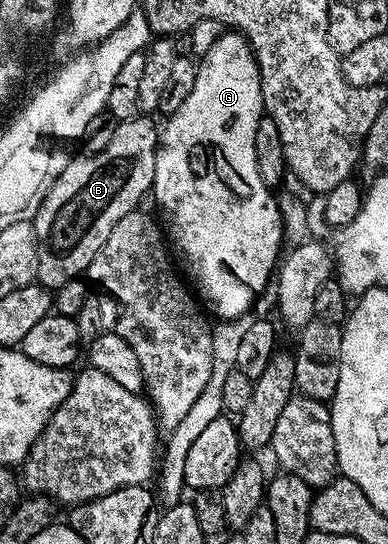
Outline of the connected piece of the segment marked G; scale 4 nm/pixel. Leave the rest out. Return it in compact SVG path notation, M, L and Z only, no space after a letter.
M224 31L220 35L220 39L216 39L216 43L212 43L212 47L208 47L208 51L201 54L197 66L196 84L192 86L188 99L184 99L180 111L171 113L165 118L166 126L164 124L161 126L152 192L161 215L163 213L174 224L170 233L168 229L168 237L172 245L172 240L174 240L174 245L178 248L179 255L182 256L182 265L186 268L187 273L185 276L189 278L192 285L192 280L194 280L193 288L196 290L197 296L205 302L208 309L208 304L210 304L209 312L211 314L214 312L215 318L221 319L223 322L231 322L235 318L249 314L259 294L272 281L272 274L275 272L280 261L280 254L283 252L281 213L278 210L277 200L272 196L268 186L260 179L260 171L256 167L256 127L264 116L264 106L262 103L262 76L258 70L258 61L254 57L254 50L250 48L250 42L237 31Z

